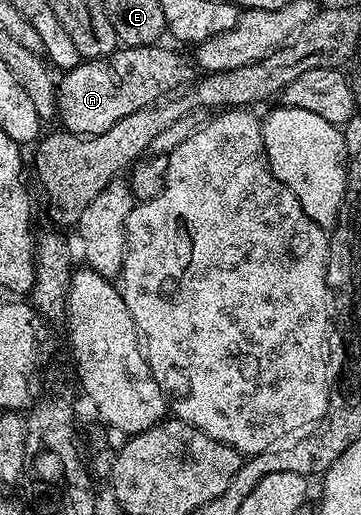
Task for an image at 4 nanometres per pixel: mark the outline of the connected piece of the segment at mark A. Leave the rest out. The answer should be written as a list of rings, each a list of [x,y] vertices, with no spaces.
[[[162,44],[119,47],[107,57],[83,59],[77,67],[66,70],[57,81],[57,117],[63,120],[66,132],[92,137],[101,131],[109,131],[117,119],[125,119],[125,115],[133,115],[133,111],[147,109],[164,100],[165,95],[174,94],[180,87],[194,82],[196,66],[188,58],[187,62],[181,54],[163,48]]]

